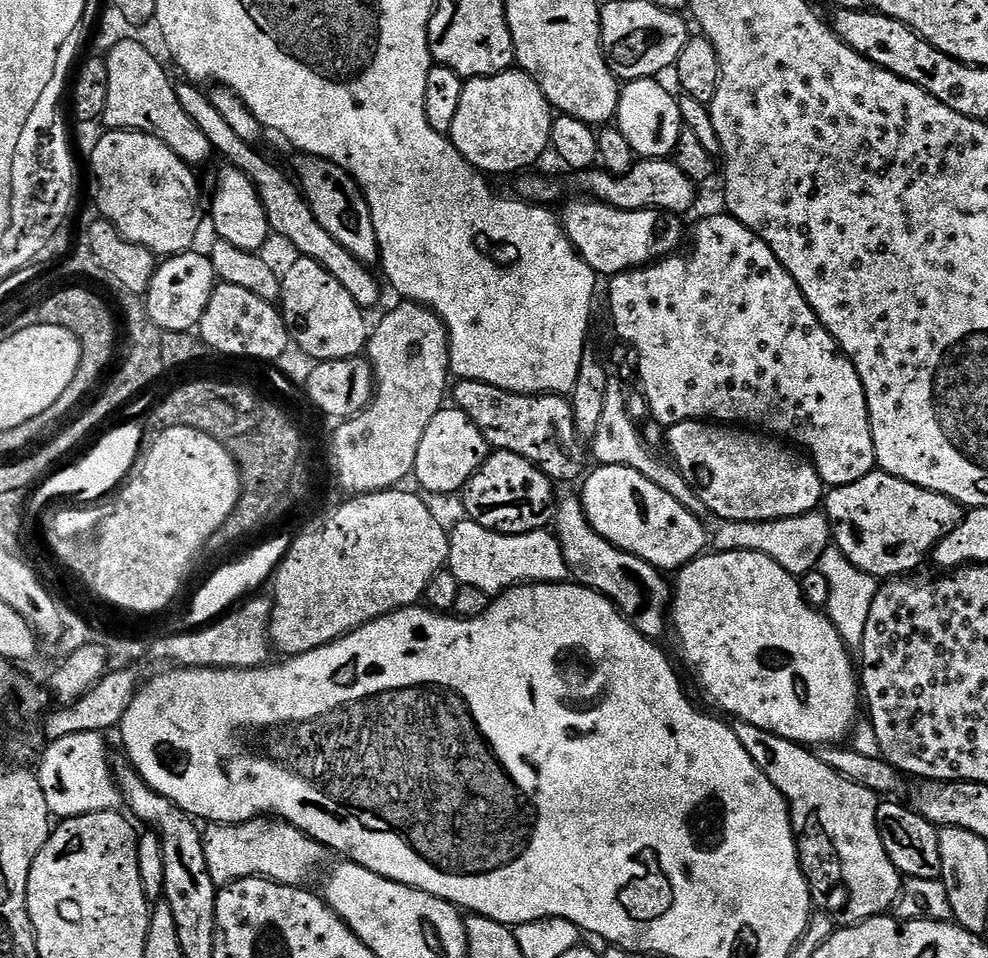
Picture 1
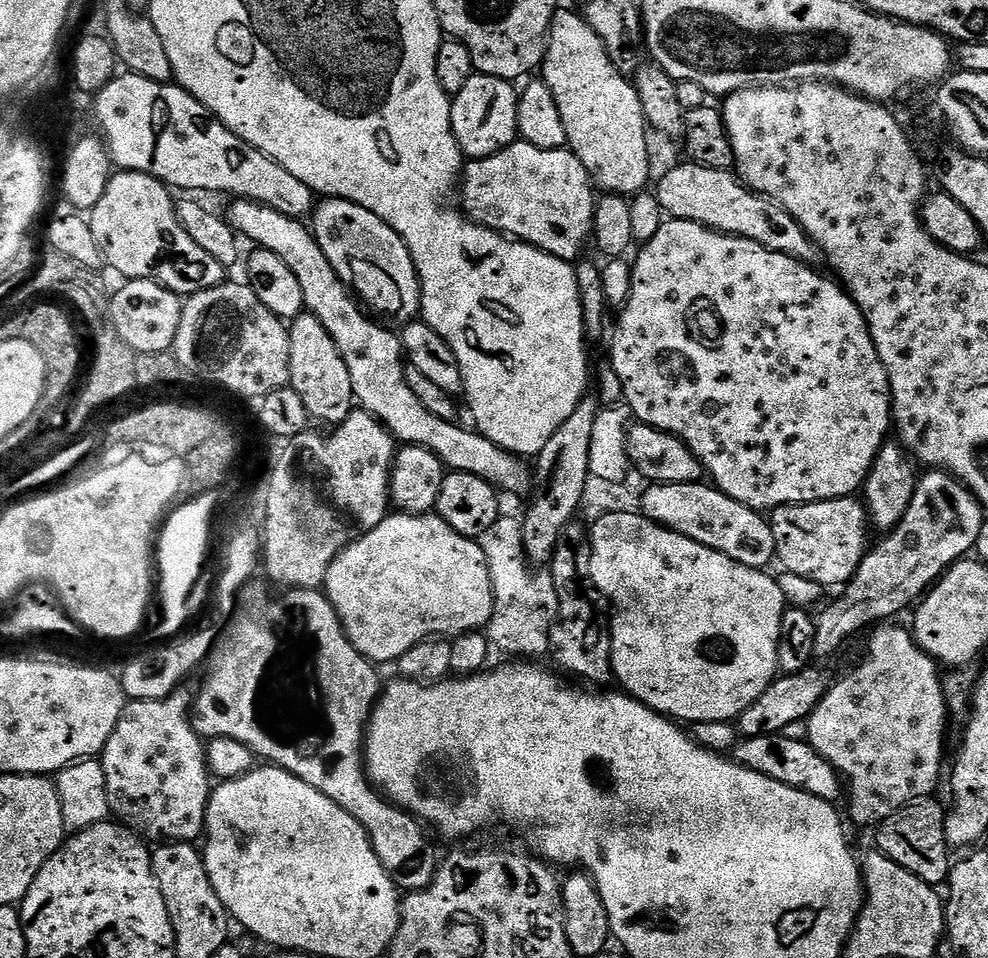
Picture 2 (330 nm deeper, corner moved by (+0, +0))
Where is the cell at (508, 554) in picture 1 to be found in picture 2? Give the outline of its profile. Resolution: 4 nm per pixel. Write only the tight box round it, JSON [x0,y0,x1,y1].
[478,517,558,660]

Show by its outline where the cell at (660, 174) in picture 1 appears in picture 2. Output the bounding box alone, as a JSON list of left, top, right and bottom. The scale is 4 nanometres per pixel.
[654,162,818,262]

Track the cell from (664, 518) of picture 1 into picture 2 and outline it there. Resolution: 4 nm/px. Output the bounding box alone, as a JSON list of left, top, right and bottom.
[638,483,776,570]

